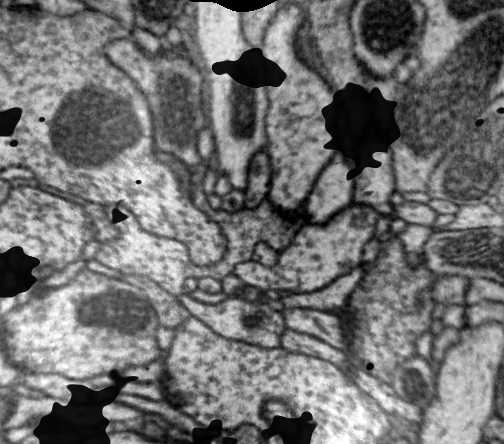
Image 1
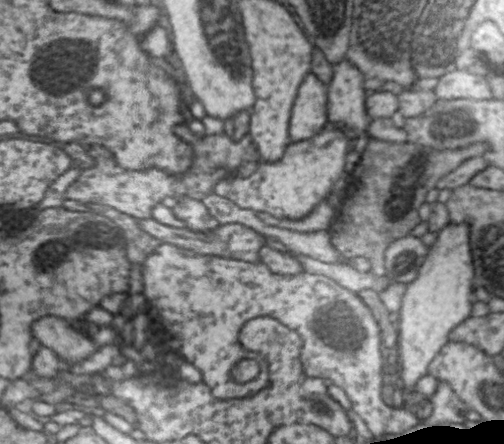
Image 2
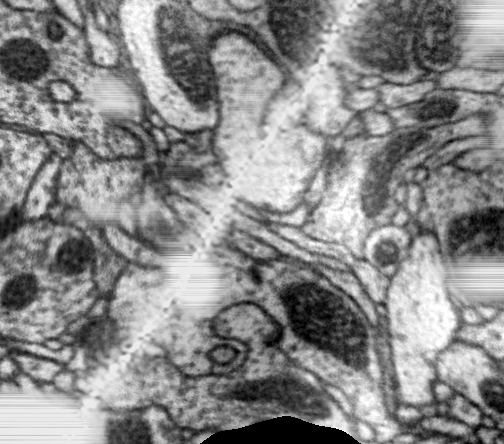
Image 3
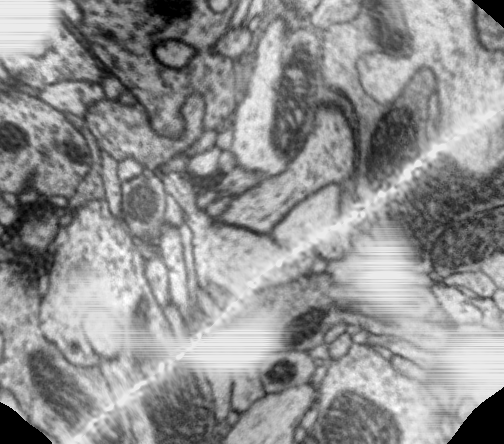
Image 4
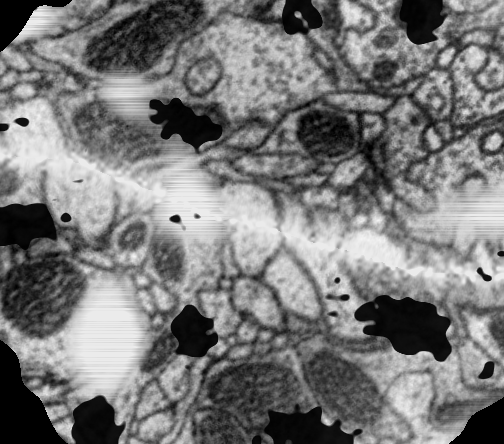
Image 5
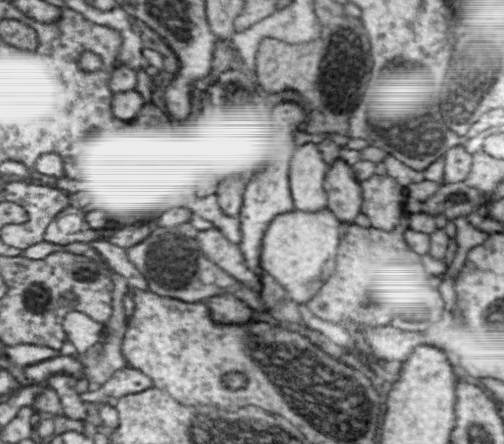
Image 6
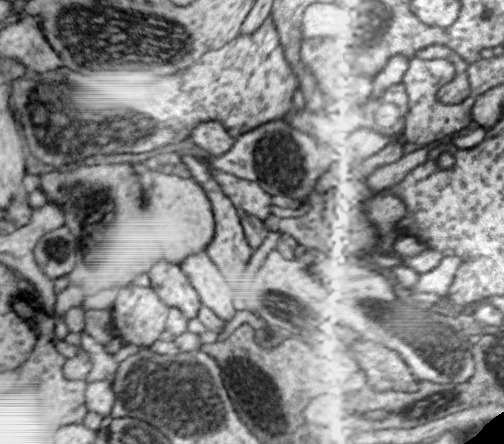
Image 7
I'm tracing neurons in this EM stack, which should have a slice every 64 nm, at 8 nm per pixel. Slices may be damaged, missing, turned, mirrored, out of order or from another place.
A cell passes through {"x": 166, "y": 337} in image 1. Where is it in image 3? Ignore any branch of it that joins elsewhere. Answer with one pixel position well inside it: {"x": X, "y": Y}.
{"x": 99, "y": 311}

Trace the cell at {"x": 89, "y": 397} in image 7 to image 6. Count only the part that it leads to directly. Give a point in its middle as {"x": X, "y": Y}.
{"x": 458, "y": 162}

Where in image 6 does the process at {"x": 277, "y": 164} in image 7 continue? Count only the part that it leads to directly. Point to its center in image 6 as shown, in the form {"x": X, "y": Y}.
{"x": 173, "y": 269}

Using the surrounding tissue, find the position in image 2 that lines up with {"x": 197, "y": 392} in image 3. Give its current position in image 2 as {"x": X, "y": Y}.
{"x": 228, "y": 413}

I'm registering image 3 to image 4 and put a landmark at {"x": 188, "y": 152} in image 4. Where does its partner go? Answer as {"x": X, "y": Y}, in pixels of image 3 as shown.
{"x": 143, "y": 150}

